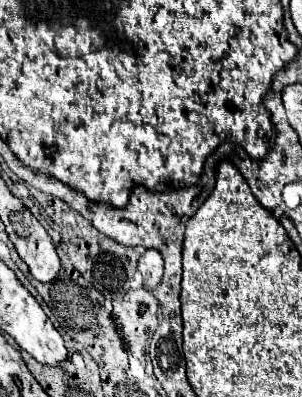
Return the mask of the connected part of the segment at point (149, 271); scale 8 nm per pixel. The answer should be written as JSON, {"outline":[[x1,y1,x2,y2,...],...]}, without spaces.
{"outline":[[145,249,145,253,139,257,137,269,143,275,145,287,155,289,163,279,163,255,157,249]]}

